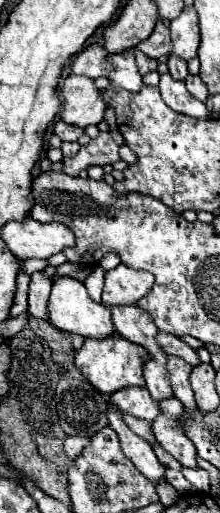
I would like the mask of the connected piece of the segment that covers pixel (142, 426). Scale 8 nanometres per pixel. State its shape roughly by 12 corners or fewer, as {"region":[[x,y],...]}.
{"region":[[124,413],[124,421],[150,445],[156,443],[148,421]]}

